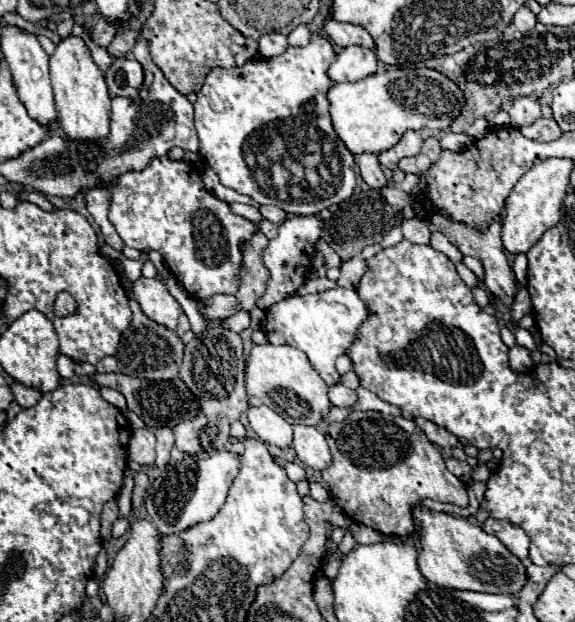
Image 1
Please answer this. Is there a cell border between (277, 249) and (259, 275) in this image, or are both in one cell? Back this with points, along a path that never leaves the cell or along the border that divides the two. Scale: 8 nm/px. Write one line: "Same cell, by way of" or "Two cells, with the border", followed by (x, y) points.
Two cells, with the border (257, 306), (257, 301), (265, 294), (267, 283), (270, 279), (270, 271), (267, 269), (263, 259), (263, 251), (268, 245), (268, 240)

